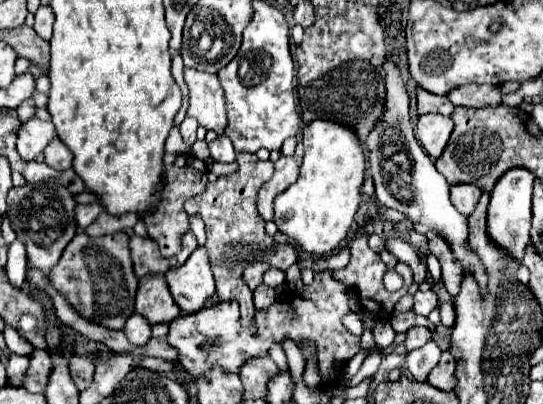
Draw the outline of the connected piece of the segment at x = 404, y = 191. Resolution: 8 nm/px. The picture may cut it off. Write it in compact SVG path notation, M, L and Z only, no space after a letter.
M385 56L383 60L385 70L385 112L383 118L377 122L377 126L367 136L367 150L369 150L369 172L375 182L375 196L377 200L387 206L403 212L411 222L413 230L419 234L435 232L441 236L457 262L461 264L463 274L471 272L477 280L477 286L481 290L481 298L487 296L487 274L479 260L479 256L469 246L469 222L467 216L455 210L455 206L449 200L449 188L451 184L445 180L445 176L435 168L433 160L427 156L423 146L413 134L411 114L409 114L409 92L405 88L405 82L401 78L401 72L397 68L397 62Z

